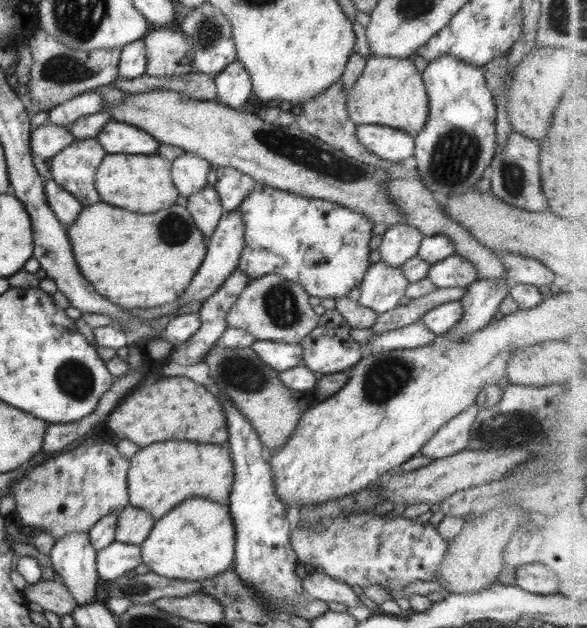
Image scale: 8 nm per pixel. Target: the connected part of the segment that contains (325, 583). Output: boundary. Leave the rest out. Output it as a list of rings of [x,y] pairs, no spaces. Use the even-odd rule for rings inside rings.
[[[316,568],[314,573],[302,580],[306,593],[314,599],[325,601],[337,601],[347,607],[362,605],[358,595],[352,590],[352,586],[330,577],[323,569]]]

